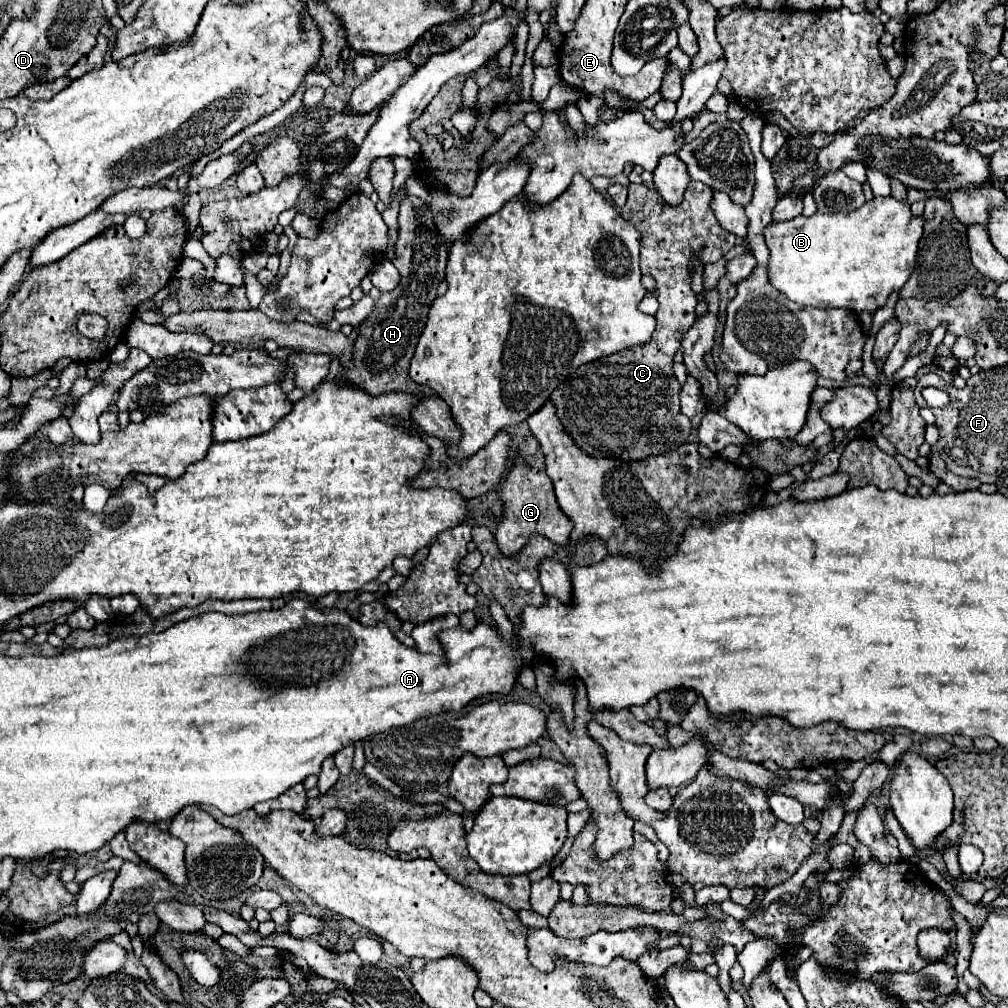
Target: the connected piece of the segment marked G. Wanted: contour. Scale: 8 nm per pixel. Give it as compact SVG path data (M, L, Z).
M534 437L518 443L518 457L514 459L512 471L508 473L506 483L500 489L500 499L504 501L504 521L496 531L496 541L504 557L518 555L524 549L524 543L528 543L528 539L532 537L532 533L544 535L560 547L568 547L574 525L558 507L552 481L548 479L544 469L544 455Z

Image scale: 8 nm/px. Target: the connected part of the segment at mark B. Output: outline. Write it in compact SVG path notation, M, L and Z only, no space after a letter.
M874 197L860 209L850 213L814 213L812 217L798 215L792 221L772 223L766 227L766 245L770 249L770 283L790 301L806 307L846 307L854 313L874 313L882 307L890 293L900 291L914 273L918 241L924 231L924 217L914 215L910 205L894 197Z

